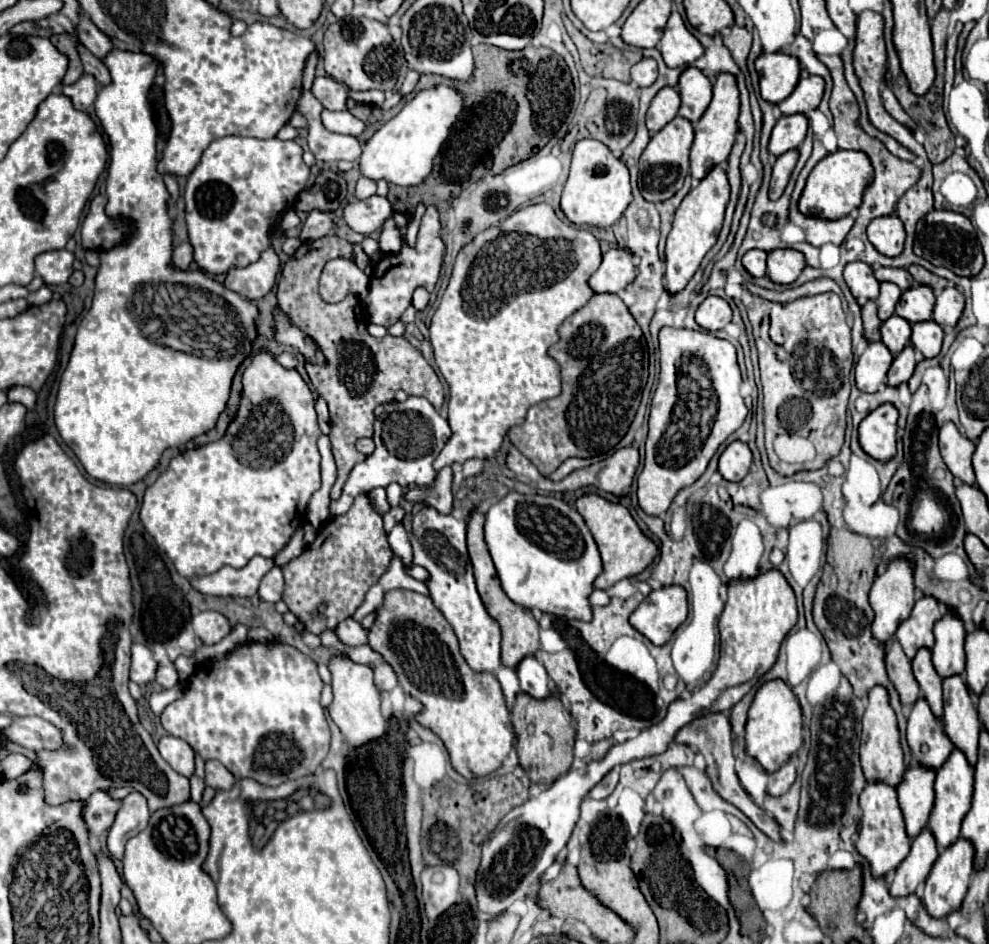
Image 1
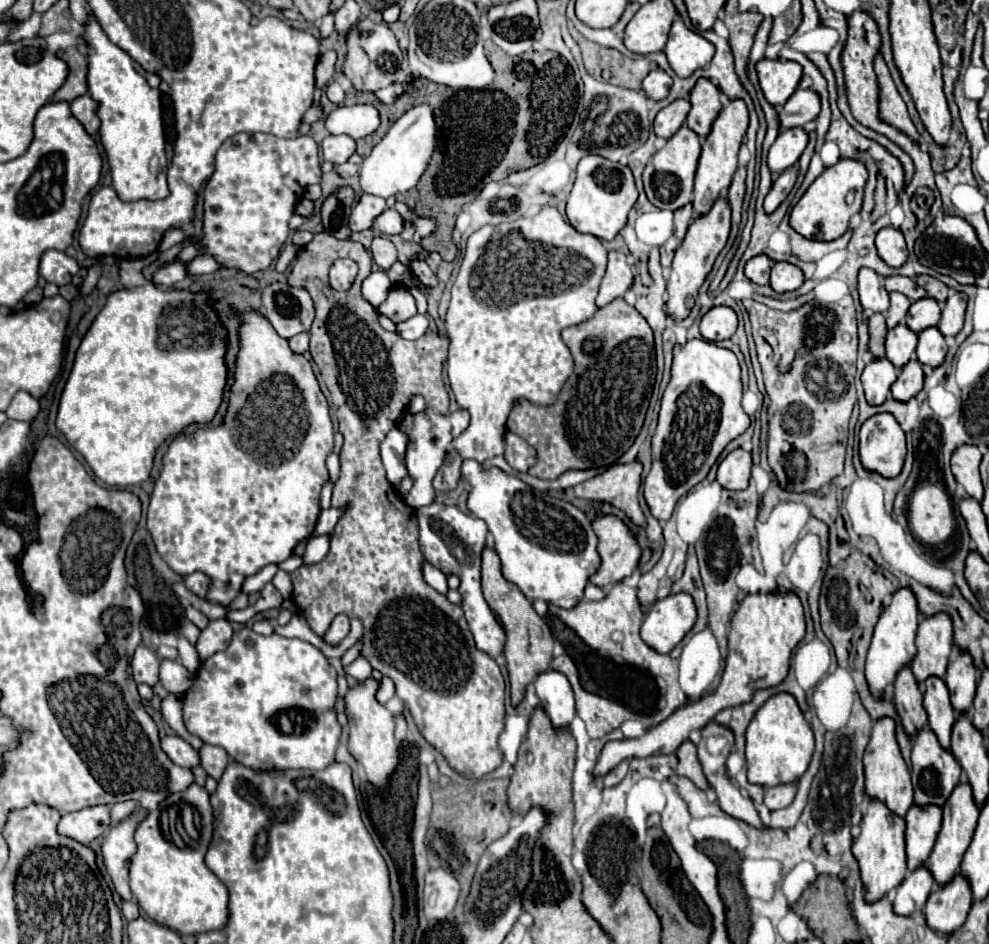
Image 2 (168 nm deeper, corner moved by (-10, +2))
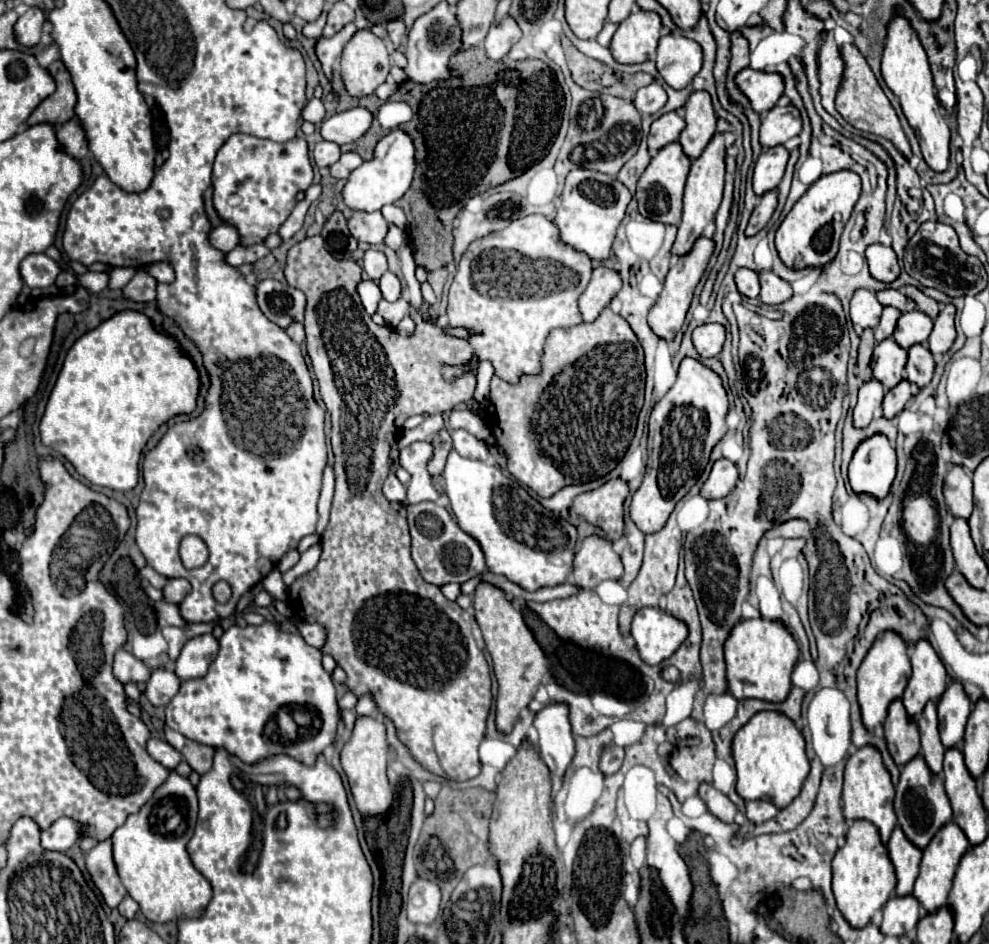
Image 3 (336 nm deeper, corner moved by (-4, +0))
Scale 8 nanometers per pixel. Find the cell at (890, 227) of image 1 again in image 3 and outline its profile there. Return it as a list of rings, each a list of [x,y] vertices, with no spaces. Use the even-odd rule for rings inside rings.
[[[871,245],[867,247],[867,263],[869,263],[869,273],[871,277],[875,277],[877,281],[883,283],[893,283],[901,269],[897,263],[897,255],[891,247],[883,247],[883,245]]]

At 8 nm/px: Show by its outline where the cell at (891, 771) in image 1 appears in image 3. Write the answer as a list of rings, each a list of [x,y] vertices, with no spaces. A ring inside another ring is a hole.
[[[863,747],[857,749],[845,765],[845,781],[843,781],[843,817],[845,821],[857,821],[865,819],[871,821],[881,837],[881,843],[887,845],[897,821],[895,811],[891,809],[891,801],[895,797],[895,787],[891,783],[891,777],[887,769],[883,769],[883,759],[879,757],[877,749]]]

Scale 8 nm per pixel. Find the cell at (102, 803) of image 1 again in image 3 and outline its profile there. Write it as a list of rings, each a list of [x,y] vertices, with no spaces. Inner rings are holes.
[[[69,817],[57,819],[49,829],[41,833],[41,847],[45,851],[65,853],[75,841],[79,841],[79,823]]]

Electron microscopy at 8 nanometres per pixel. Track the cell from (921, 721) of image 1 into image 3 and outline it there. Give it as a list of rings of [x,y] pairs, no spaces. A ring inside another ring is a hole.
[[[915,757],[915,761],[909,761],[901,769],[901,779],[897,785],[897,795],[893,801],[893,809],[897,815],[897,823],[903,829],[905,837],[919,849],[925,849],[933,835],[951,821],[951,805],[947,801],[945,789],[943,789],[943,777],[933,775],[927,765],[923,765],[921,757]]]

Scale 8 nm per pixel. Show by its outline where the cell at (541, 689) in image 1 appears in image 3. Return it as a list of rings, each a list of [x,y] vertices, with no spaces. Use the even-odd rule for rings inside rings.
[[[551,703],[535,717],[539,733],[539,755],[551,771],[553,779],[561,779],[575,755],[575,743],[567,717],[567,705]]]

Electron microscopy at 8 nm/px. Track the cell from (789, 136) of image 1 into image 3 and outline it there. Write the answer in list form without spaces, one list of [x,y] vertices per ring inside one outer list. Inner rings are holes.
[[[779,145],[775,149],[765,149],[753,169],[753,193],[757,197],[775,191],[783,173],[785,173],[785,165],[789,159],[789,151]]]

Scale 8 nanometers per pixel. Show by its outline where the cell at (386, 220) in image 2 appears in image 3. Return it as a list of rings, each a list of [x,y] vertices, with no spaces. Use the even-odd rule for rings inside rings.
[[[391,225],[389,233],[387,233],[387,237],[385,237],[385,245],[391,247],[395,253],[399,253],[399,249],[403,247],[405,241],[407,241],[407,239],[405,239],[405,233],[403,233],[401,229],[397,229],[395,225]]]

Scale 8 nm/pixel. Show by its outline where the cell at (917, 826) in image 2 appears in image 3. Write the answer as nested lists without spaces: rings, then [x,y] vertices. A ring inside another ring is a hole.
[[[899,827],[893,831],[887,849],[889,849],[889,859],[891,859],[891,863],[895,867],[895,875],[897,875],[895,893],[899,897],[905,897],[911,893],[913,883],[919,875],[921,853],[919,853],[919,849],[915,849],[915,845],[911,845],[911,841],[907,841],[907,837],[903,837],[903,833],[899,833]]]

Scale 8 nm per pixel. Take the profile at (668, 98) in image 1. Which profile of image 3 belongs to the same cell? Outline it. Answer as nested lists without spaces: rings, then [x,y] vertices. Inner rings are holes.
[[[665,113],[665,115],[661,115],[651,125],[649,139],[647,139],[649,151],[651,153],[657,153],[665,145],[677,141],[679,135],[681,135],[681,131],[683,131],[683,127],[685,127],[685,121],[677,113]]]

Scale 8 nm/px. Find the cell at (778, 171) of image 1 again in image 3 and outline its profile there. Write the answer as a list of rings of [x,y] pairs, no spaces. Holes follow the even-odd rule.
[[[767,193],[767,197],[761,197],[757,207],[755,207],[755,211],[751,213],[751,219],[749,219],[749,225],[745,229],[745,235],[747,237],[757,235],[767,225],[767,221],[771,219],[775,207],[777,207],[777,193]]]

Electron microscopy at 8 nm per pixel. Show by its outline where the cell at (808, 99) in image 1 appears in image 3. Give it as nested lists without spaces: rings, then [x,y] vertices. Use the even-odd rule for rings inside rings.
[[[775,105],[771,111],[761,115],[759,141],[761,147],[783,145],[801,131],[801,115],[793,105]]]

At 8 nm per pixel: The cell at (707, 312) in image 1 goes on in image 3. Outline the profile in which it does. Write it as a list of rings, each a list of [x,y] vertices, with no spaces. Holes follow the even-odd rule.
[[[707,323],[693,331],[693,345],[701,359],[719,357],[725,341],[725,327],[719,323]]]

